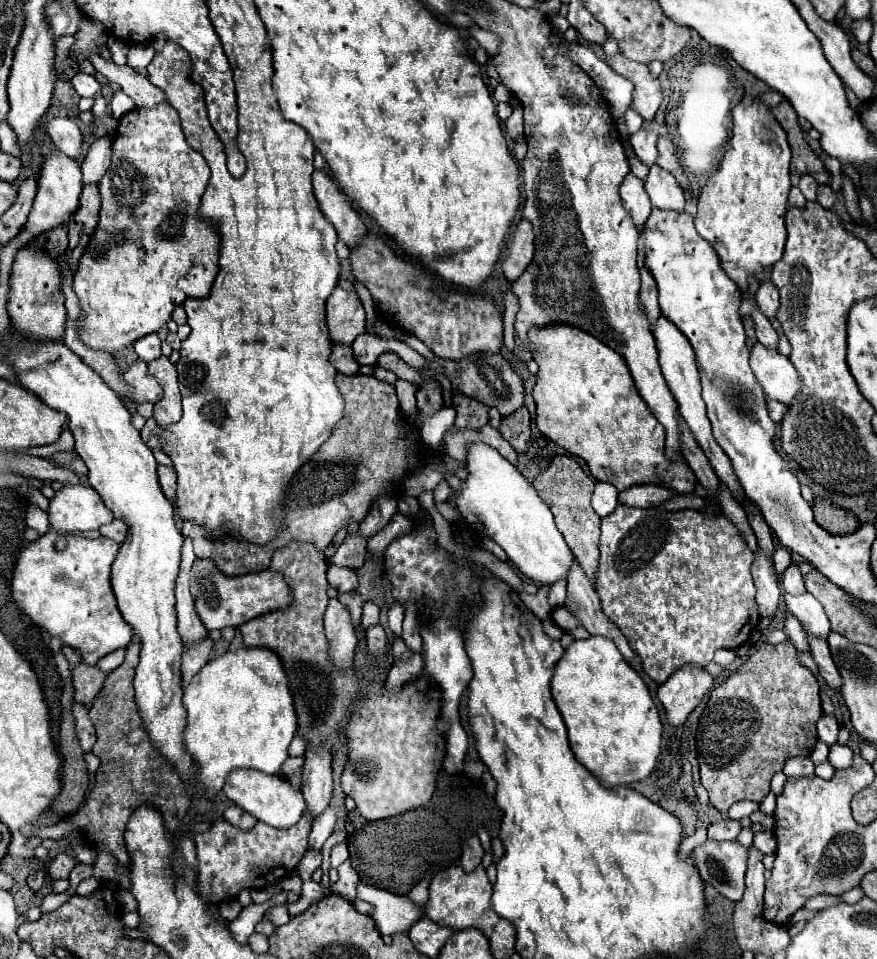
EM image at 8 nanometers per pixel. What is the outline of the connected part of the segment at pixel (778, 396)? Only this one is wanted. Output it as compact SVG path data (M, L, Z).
M756 344L750 354L750 366L768 398L784 402L786 406L796 400L802 388L802 380L786 356L780 356L778 352Z

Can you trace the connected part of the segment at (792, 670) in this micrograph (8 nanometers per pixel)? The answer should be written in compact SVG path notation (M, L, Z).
M790 640L774 646L760 644L758 650L744 662L728 680L712 690L710 702L700 718L696 748L702 786L708 790L710 802L722 814L738 800L762 802L770 792L770 780L784 768L784 762L794 756L810 756L816 744L816 722L824 714L818 696L818 680L796 660L796 648Z

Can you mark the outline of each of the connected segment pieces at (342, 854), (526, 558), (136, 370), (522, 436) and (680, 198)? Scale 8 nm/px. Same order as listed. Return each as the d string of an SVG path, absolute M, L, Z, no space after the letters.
M340 842L340 844L336 844L336 846L332 848L330 866L332 866L332 868L338 868L346 858L348 858L348 846L346 846L346 842Z
M476 442L468 446L466 470L468 478L456 492L456 504L466 524L476 531L486 530L508 554L508 560L536 584L554 584L558 578L566 578L574 554L556 528L550 508L540 500L534 486L518 472L518 468L498 450Z
M142 360L134 362L122 374L122 378L124 378L124 382L128 386L132 386L132 398L130 398L132 404L142 404L142 402L156 404L162 398L162 394L164 394L162 388L160 388L160 384L156 382L156 378L148 374L146 364Z
M522 406L514 414L504 416L500 424L500 434L512 444L512 448L522 454L530 444L530 414Z
M656 164L650 166L648 176L644 178L644 188L646 188L654 208L678 210L678 212L684 210L684 204L686 204L684 190L676 182L676 178L670 172L662 170L660 166L656 166Z

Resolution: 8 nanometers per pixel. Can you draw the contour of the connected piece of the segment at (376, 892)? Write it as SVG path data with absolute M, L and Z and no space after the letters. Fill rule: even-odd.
M358 882L356 892L358 892L356 898L366 900L374 906L372 918L382 936L390 936L396 932L408 932L408 928L420 918L422 908L416 906L406 896L396 896L392 892L368 886L364 882Z

